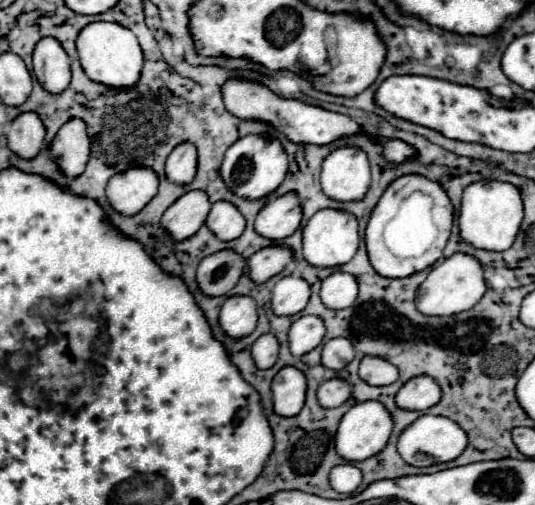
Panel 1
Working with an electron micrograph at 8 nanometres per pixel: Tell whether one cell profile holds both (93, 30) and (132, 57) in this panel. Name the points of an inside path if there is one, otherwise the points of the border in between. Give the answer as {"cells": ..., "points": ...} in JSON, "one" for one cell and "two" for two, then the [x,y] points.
{"cells":"one","points":[[112,49]]}

